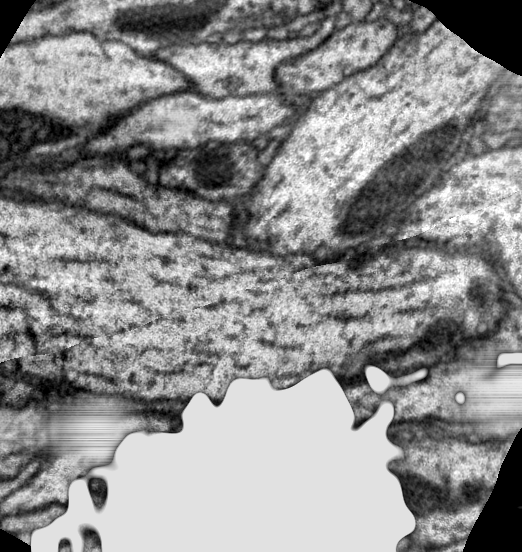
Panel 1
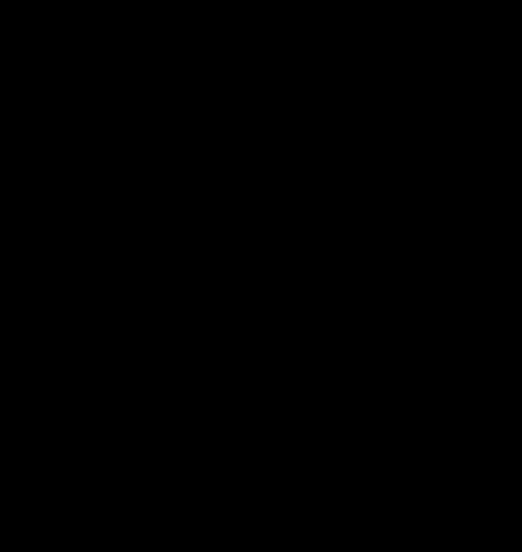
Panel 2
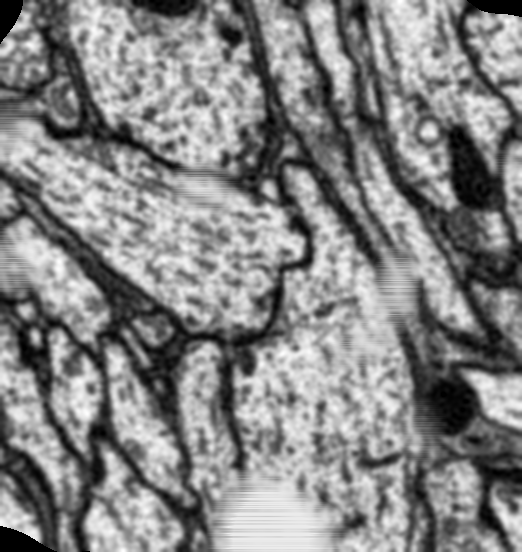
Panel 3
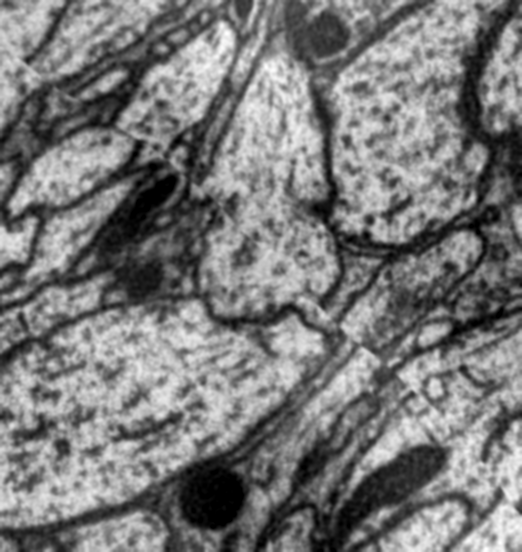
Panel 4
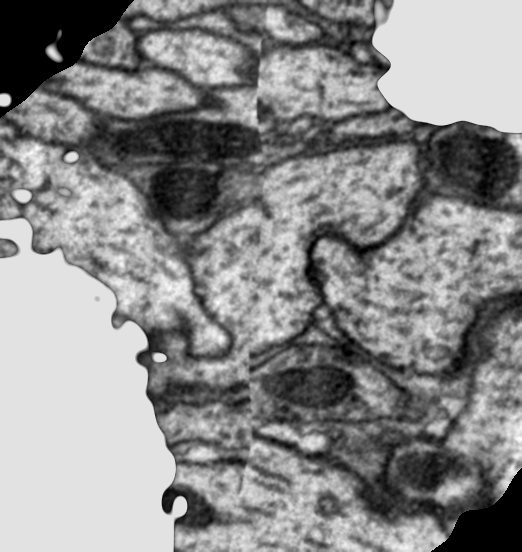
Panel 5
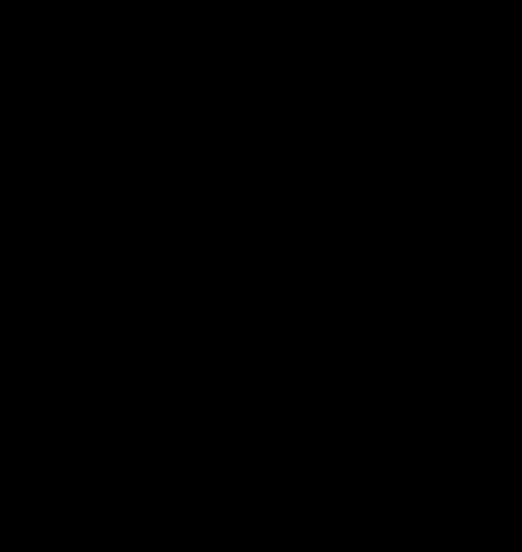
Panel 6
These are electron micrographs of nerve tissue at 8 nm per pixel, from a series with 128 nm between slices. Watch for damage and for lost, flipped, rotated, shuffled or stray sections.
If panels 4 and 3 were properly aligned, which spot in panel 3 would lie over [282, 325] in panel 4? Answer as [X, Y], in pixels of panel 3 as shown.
[307, 291]

